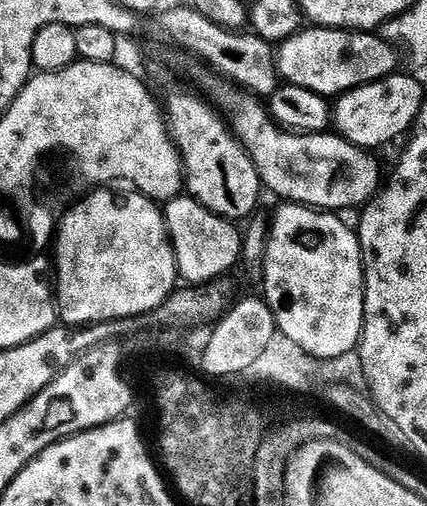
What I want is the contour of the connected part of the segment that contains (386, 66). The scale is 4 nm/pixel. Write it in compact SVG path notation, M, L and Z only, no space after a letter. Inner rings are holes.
M307 26L284 44L278 45L277 63L279 75L286 83L296 84L298 88L316 92L324 98L338 98L349 90L392 75L399 64L400 53L396 50L396 45L375 32Z

